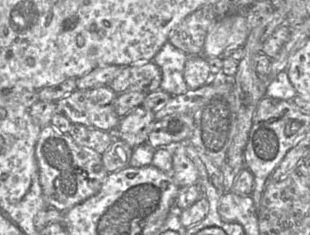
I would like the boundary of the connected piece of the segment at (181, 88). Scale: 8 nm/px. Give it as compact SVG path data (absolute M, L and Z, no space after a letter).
M166 42L154 56L152 62L161 70L160 90L172 96L185 94L189 88L183 77L183 70L189 55Z

